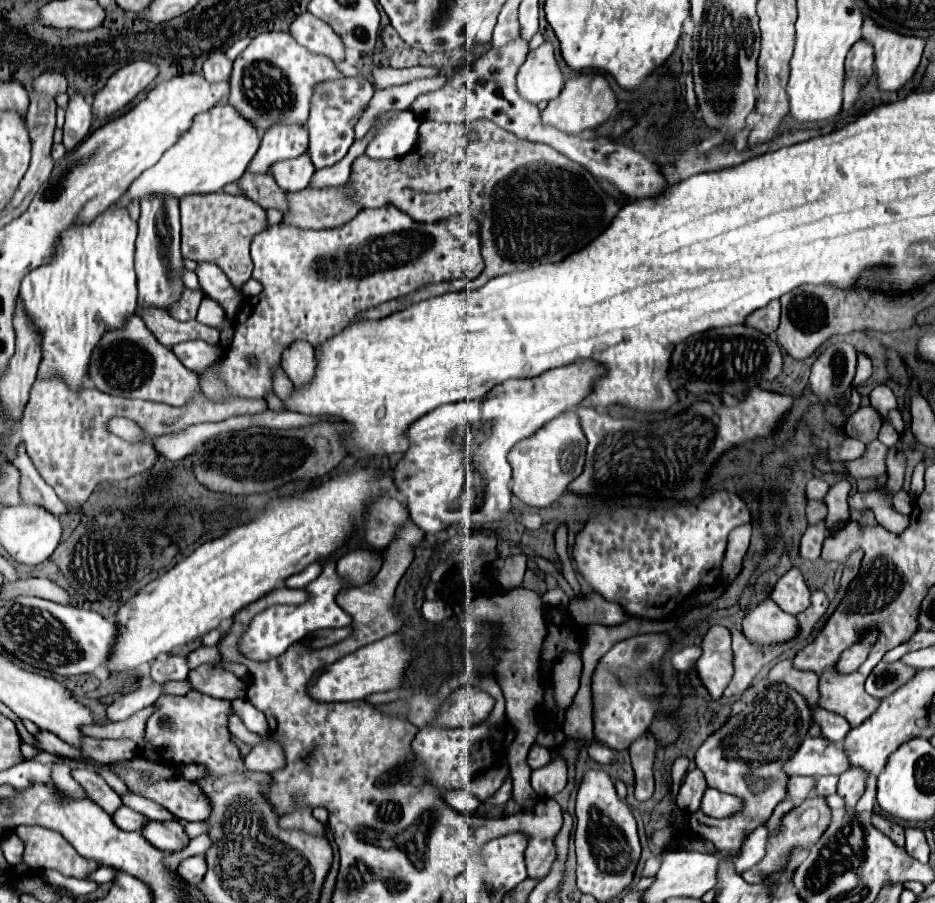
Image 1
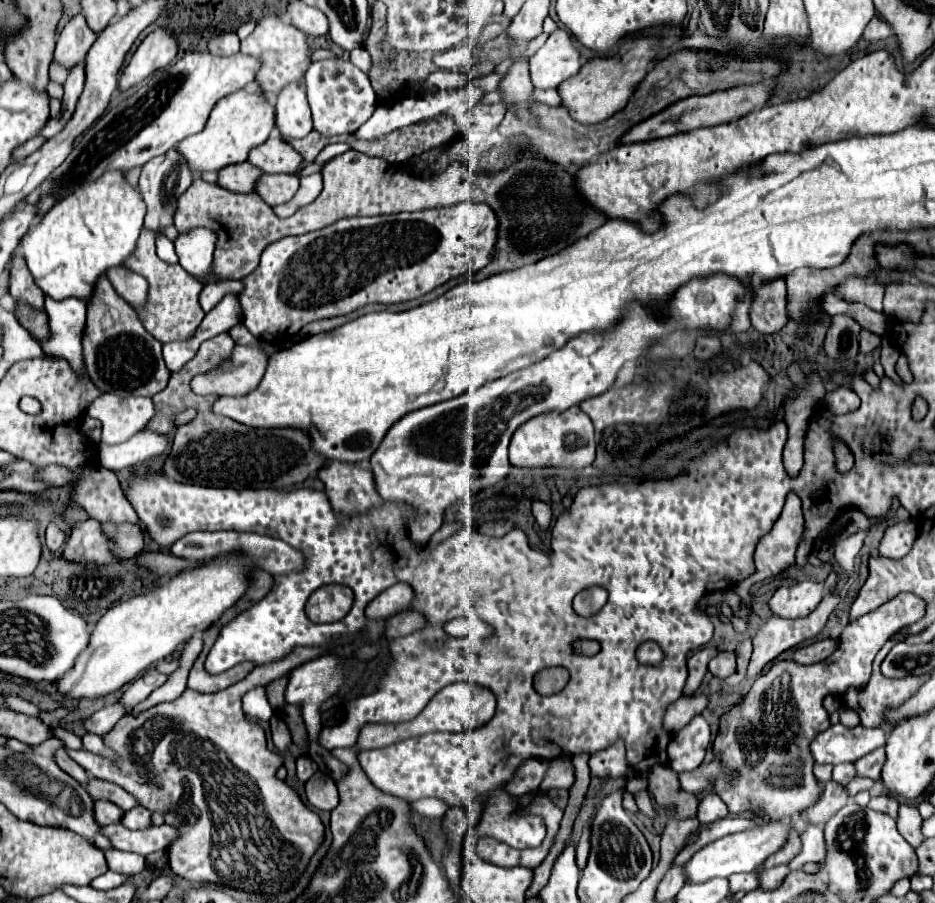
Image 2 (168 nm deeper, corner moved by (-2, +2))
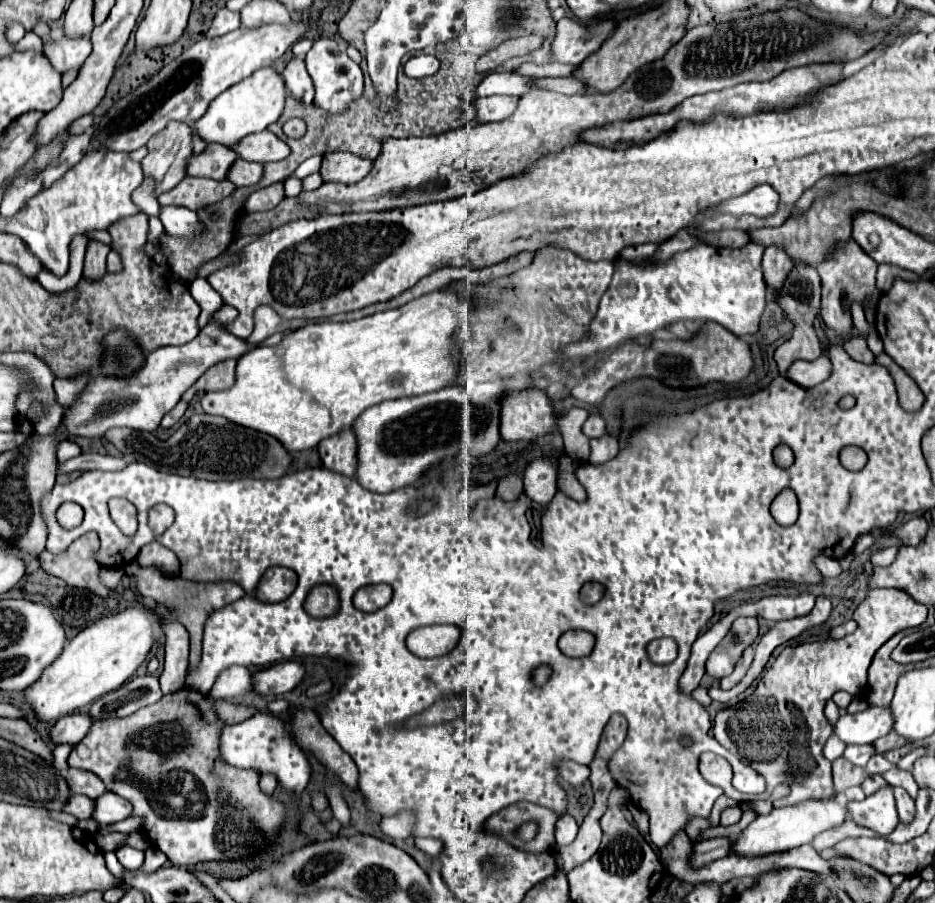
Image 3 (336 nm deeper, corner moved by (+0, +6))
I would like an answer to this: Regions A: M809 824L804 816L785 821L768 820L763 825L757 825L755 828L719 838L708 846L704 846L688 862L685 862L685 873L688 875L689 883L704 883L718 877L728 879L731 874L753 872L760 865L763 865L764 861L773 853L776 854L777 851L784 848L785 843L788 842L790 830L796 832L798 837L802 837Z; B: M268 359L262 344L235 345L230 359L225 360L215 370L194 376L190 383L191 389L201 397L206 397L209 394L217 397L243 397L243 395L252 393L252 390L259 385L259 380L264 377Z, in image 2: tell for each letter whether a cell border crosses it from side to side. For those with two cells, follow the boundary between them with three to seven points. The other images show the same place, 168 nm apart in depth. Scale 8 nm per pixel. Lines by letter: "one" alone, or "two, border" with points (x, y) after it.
A: one
B: one

